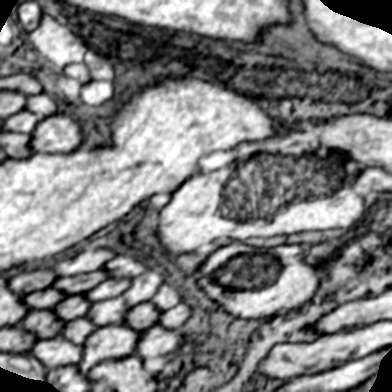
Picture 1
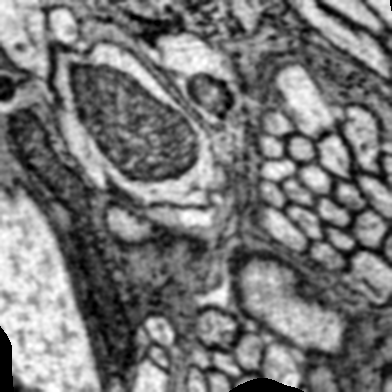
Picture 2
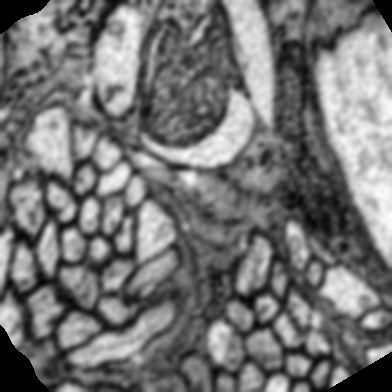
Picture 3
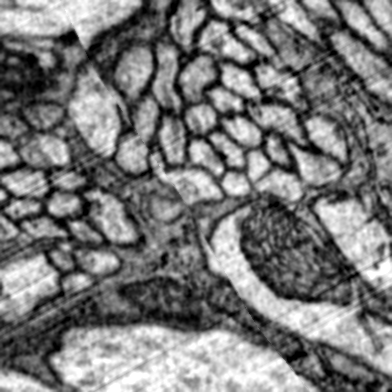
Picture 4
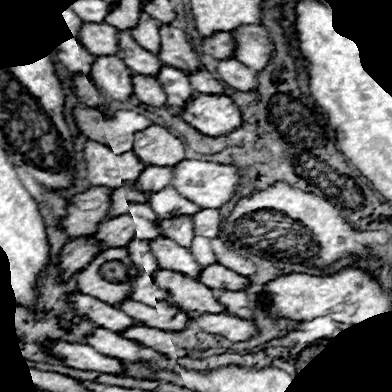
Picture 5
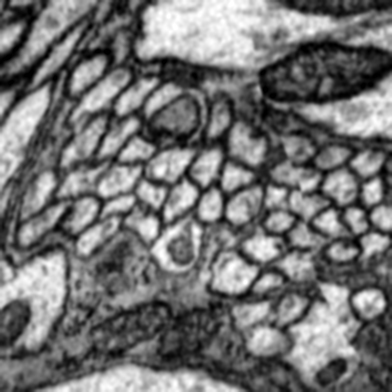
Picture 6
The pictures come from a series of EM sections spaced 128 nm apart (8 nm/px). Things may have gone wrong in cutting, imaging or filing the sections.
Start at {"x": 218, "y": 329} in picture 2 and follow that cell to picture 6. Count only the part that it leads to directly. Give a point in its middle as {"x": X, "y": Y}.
{"x": 233, "y": 276}

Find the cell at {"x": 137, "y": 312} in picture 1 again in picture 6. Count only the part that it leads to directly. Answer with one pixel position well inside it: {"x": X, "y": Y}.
{"x": 84, "y": 210}

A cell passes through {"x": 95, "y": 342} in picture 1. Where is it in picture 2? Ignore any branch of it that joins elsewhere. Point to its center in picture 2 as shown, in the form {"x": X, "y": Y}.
{"x": 333, "y": 154}

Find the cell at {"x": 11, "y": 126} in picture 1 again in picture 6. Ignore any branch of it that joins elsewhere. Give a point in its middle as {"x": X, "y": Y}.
{"x": 262, "y": 248}

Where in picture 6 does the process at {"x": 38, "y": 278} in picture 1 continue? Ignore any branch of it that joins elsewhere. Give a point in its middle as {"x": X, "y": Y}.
{"x": 242, "y": 208}

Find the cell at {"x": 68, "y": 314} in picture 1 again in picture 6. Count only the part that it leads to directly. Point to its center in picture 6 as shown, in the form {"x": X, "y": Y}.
{"x": 168, "y": 165}

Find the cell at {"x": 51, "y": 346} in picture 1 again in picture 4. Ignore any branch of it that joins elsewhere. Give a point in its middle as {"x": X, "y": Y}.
{"x": 235, "y": 76}

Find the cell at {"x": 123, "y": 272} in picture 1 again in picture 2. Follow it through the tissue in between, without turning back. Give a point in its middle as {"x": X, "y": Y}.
{"x": 270, "y": 193}

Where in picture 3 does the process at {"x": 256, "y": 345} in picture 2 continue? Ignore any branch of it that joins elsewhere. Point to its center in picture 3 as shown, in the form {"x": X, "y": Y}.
{"x": 243, "y": 316}

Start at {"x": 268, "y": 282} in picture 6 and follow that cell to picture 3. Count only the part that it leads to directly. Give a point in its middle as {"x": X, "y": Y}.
{"x": 280, "y": 282}

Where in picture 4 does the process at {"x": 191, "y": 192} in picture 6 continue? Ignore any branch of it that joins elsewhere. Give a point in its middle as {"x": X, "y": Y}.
{"x": 198, "y": 150}

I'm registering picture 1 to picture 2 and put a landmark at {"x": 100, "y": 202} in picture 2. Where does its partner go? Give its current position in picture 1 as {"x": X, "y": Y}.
{"x": 248, "y": 115}

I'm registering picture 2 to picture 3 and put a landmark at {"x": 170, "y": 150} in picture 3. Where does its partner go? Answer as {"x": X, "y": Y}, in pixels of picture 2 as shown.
{"x": 187, "y": 162}

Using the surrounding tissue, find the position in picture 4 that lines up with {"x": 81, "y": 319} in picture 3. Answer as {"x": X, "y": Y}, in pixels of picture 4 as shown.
{"x": 137, "y": 46}

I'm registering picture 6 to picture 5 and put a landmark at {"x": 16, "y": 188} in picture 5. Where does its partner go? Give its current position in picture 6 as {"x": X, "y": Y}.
{"x": 300, "y": 33}

